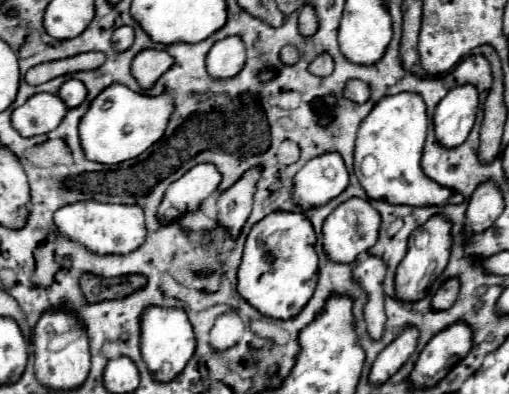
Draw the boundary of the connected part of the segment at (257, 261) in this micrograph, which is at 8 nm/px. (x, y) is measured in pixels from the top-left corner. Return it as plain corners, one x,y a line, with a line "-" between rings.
271,212
259,220
245,240
237,272
239,294
269,318
287,320
297,316
317,284
315,242
315,230
303,212

